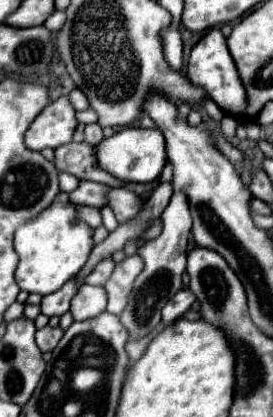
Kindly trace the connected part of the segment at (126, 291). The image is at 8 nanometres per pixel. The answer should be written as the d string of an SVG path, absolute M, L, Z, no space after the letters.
M138 255L126 257L122 263L116 265L112 277L104 285L108 293L108 307L106 307L108 313L114 313L114 315L122 313L122 307L126 307L126 299L130 295L130 287L138 277L138 273L142 271L142 267L144 267L144 261Z

